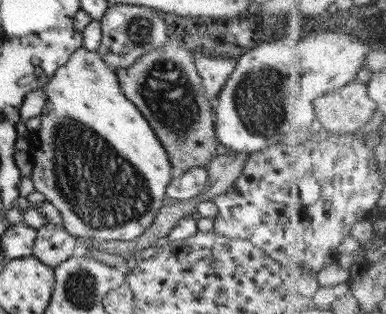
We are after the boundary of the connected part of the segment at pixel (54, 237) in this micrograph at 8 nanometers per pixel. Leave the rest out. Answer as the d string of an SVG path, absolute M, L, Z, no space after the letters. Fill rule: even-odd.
M46 221L36 229L32 252L30 255L49 268L55 268L59 263L71 257L75 238L63 228L51 221Z

